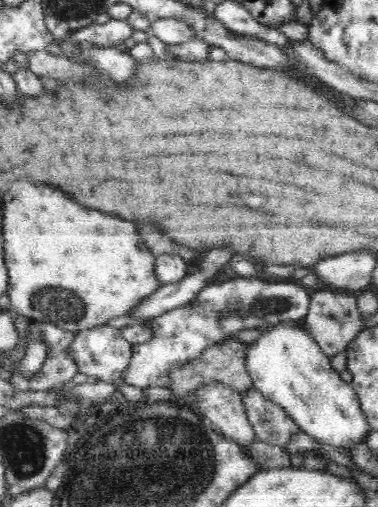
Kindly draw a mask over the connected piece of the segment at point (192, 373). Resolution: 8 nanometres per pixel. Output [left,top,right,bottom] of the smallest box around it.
[166,339,253,400]

